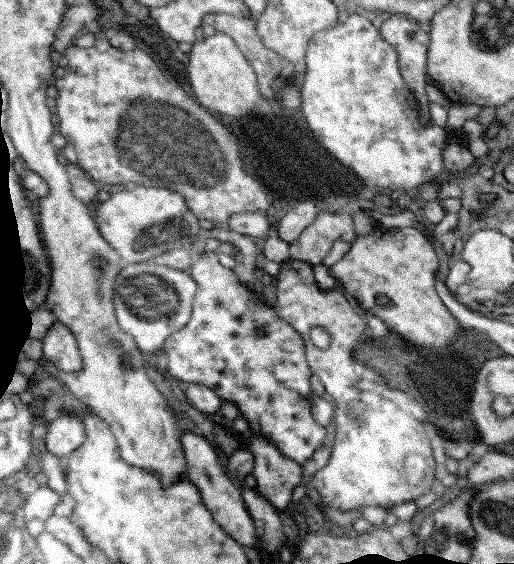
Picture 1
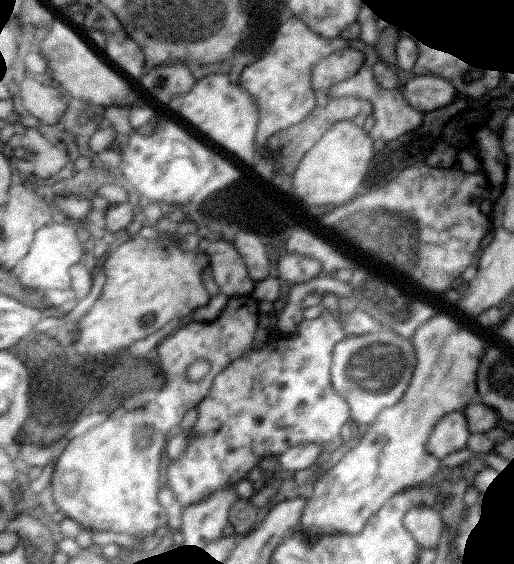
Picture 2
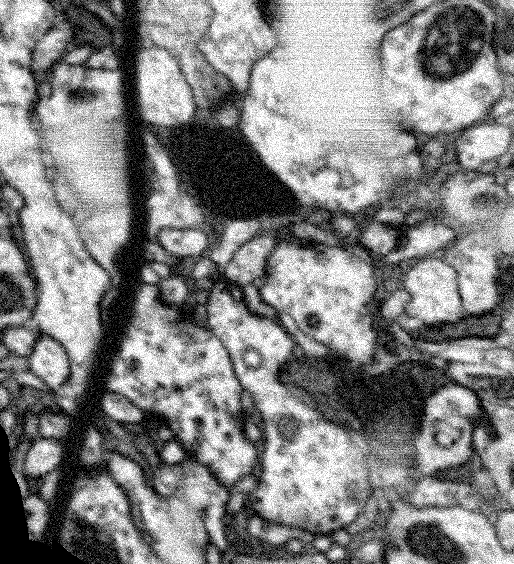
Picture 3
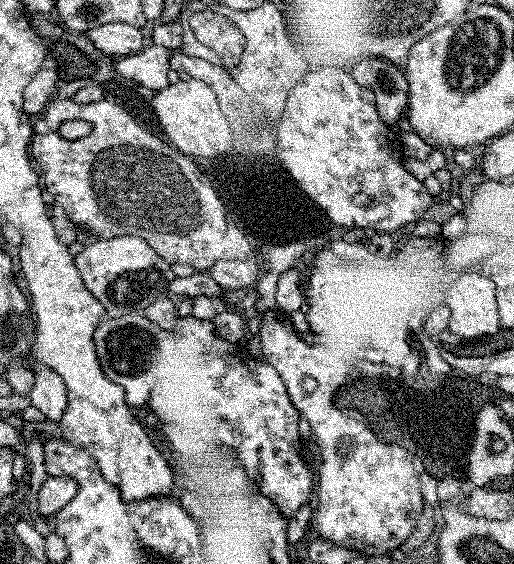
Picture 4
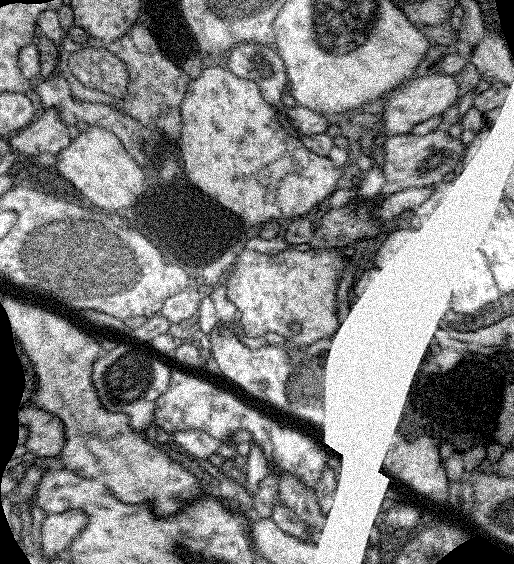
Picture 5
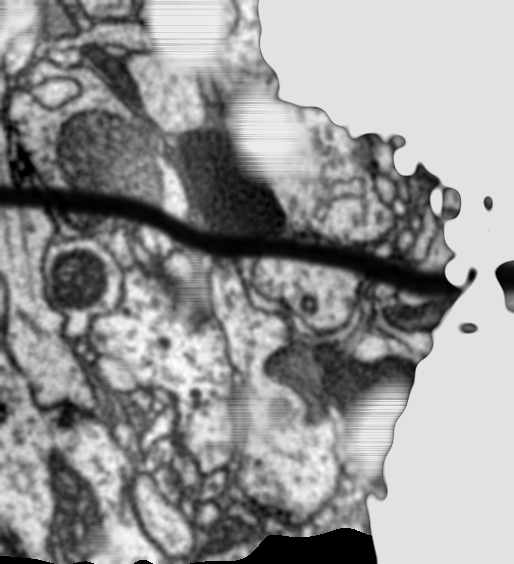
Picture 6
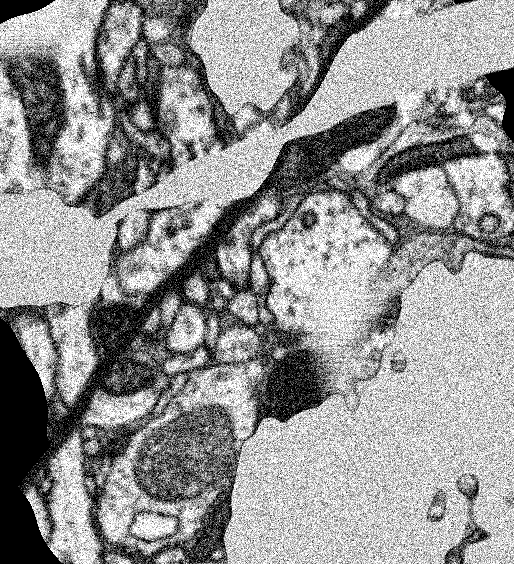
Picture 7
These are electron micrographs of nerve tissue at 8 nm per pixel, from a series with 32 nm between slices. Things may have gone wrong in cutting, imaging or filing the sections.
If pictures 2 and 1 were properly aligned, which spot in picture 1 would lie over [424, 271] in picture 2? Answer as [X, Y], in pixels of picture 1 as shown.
[103, 149]

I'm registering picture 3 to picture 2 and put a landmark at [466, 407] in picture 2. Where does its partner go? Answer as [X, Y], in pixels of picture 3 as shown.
[41, 333]

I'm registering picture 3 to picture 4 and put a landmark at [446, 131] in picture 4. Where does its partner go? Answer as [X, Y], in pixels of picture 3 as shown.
[415, 118]

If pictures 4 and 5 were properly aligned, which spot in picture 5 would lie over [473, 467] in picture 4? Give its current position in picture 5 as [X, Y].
[500, 428]

